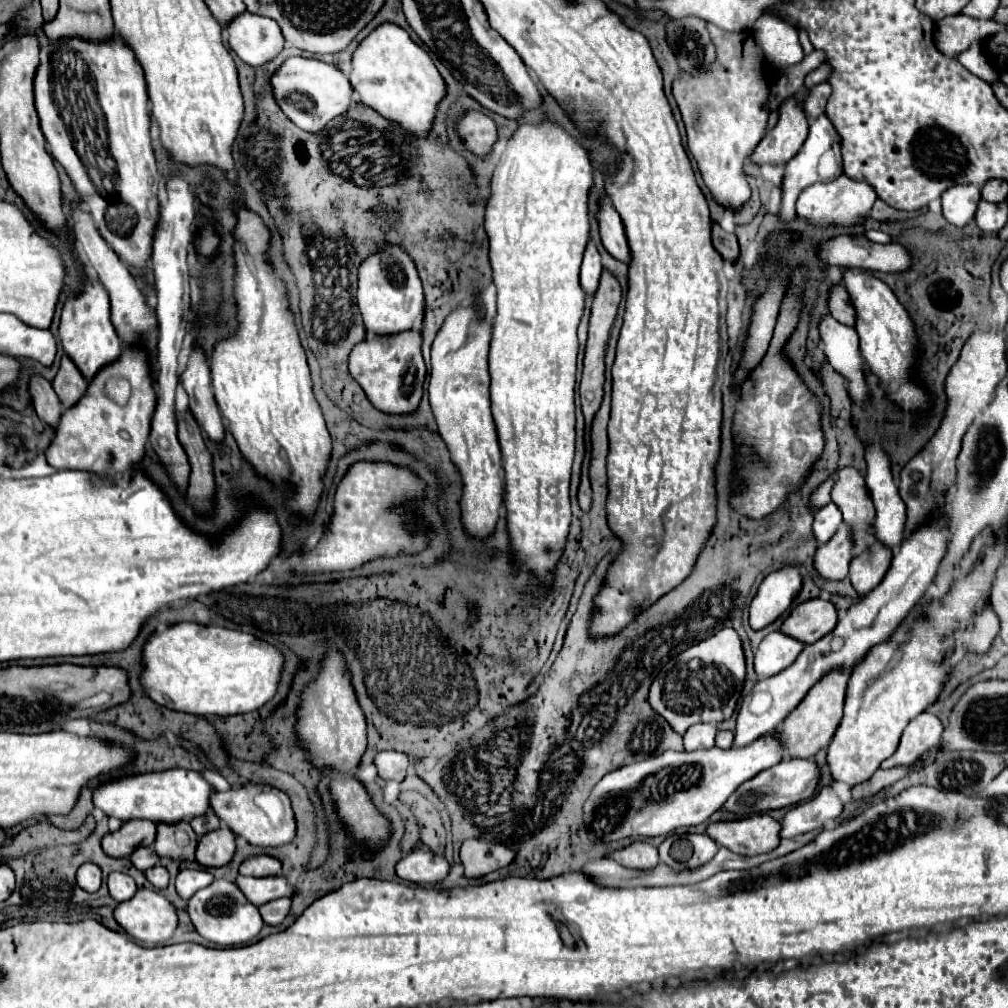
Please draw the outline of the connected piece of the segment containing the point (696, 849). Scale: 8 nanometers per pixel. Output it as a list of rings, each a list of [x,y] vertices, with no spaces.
[[[687,833],[687,839],[691,841],[691,857],[687,861],[675,861],[669,853],[661,857],[663,863],[667,863],[669,867],[673,867],[675,871],[681,869],[691,869],[691,867],[699,867],[703,863],[707,863],[709,859],[713,859],[713,855],[717,853],[717,843],[713,839],[709,839],[709,835],[699,835],[699,833]]]

